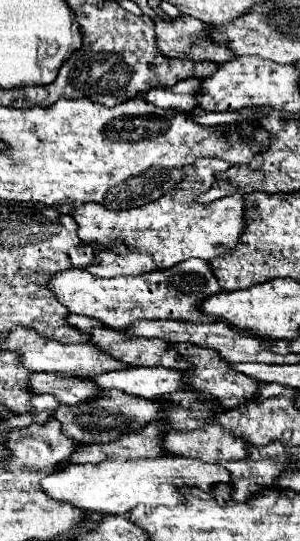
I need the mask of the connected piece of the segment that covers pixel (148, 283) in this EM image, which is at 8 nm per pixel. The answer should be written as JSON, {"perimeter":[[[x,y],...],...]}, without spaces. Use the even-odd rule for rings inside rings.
{"perimeter":[[[191,258],[163,272],[149,272],[139,276],[99,278],[85,270],[63,270],[47,282],[47,288],[59,298],[71,314],[81,314],[97,320],[111,330],[123,330],[137,320],[183,320],[183,322],[215,322],[211,316],[199,312],[199,302],[205,296],[221,292],[217,278],[205,260]]]}

